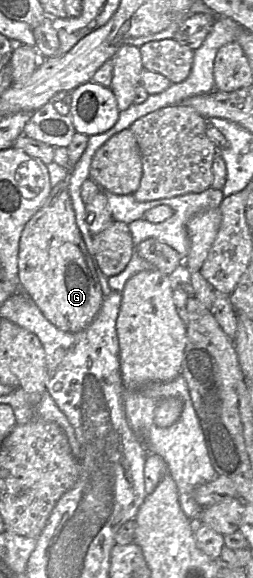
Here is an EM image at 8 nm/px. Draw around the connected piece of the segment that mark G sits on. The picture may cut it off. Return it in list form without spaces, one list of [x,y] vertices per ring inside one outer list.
[[[70,173],[52,187],[45,203],[24,226],[19,241],[18,281],[46,319],[62,331],[77,333],[93,321],[104,297],[76,224],[69,182]]]

